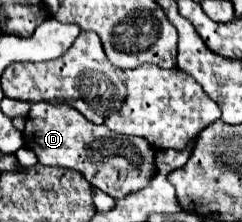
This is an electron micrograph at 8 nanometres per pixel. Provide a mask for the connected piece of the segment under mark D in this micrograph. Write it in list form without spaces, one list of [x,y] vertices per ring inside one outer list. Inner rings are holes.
[[[33,105],[25,125],[25,145],[37,155],[39,163],[79,169],[83,177],[113,199],[123,199],[141,191],[157,173],[155,151],[141,137],[125,137],[125,141],[103,139],[97,125],[85,121],[77,109],[69,105]]]

